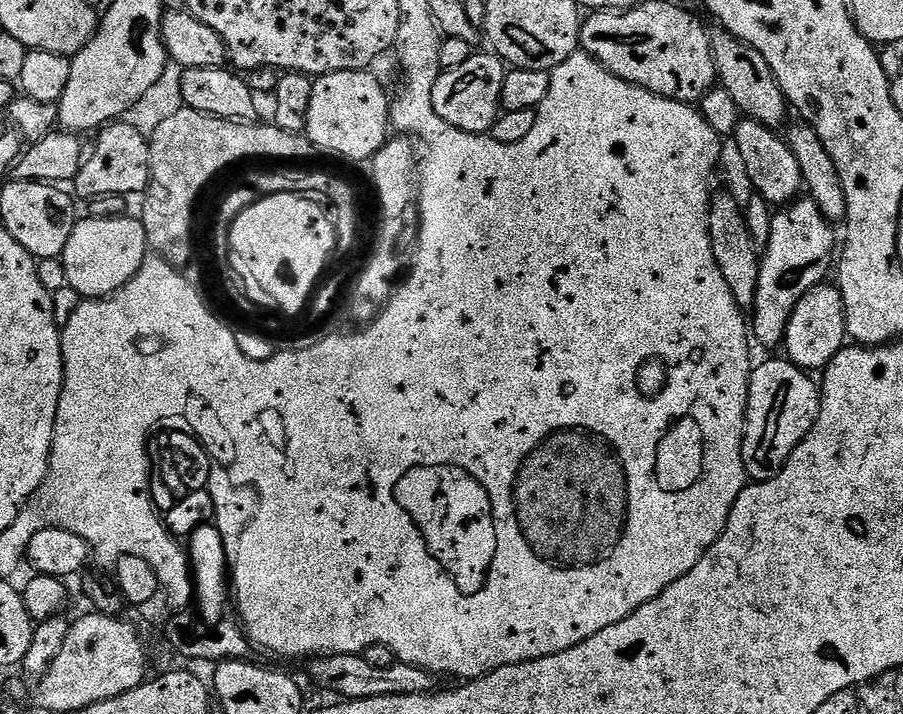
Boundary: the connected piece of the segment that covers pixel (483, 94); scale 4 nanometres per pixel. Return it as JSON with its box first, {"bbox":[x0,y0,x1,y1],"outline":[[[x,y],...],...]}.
{"bbox":[430,54,506,133],"outline":[[[473,54],[469,60],[462,62],[462,66],[441,71],[438,82],[434,82],[430,89],[430,95],[442,122],[450,122],[450,126],[463,132],[491,133],[502,112],[506,65],[499,56],[487,55]]]}

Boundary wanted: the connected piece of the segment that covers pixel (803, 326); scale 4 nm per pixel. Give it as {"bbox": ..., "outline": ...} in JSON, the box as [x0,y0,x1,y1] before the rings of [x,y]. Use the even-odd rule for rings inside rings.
{"bbox":[783,282,846,370],"outline":[[[825,282],[810,290],[794,306],[794,314],[788,323],[784,335],[783,351],[786,350],[787,359],[805,370],[823,370],[830,361],[839,354],[846,344],[846,329],[844,326],[844,303],[839,287]]]}

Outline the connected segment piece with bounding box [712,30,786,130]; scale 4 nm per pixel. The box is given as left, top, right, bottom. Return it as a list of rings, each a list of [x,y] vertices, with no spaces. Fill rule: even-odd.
[[[723,30],[717,33],[712,36],[712,53],[716,59],[719,87],[727,90],[730,98],[738,102],[741,113],[747,119],[762,122],[767,128],[773,130],[779,129],[779,124],[784,120],[786,101],[783,90],[774,78],[774,70],[770,70],[766,58],[762,58],[762,54],[758,54],[746,42],[728,35]]]

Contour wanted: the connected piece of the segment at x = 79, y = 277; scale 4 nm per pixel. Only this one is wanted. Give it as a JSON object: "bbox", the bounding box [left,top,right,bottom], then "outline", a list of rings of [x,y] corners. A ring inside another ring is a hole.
{"bbox":[63,216,150,300],"outline":[[[100,216],[97,220],[81,219],[76,229],[70,234],[70,242],[66,242],[66,250],[63,254],[64,269],[68,279],[68,288],[76,291],[80,298],[98,300],[112,295],[119,288],[125,288],[138,274],[144,257],[149,255],[150,245],[148,235],[144,229],[143,219],[131,220],[128,216]]]}

